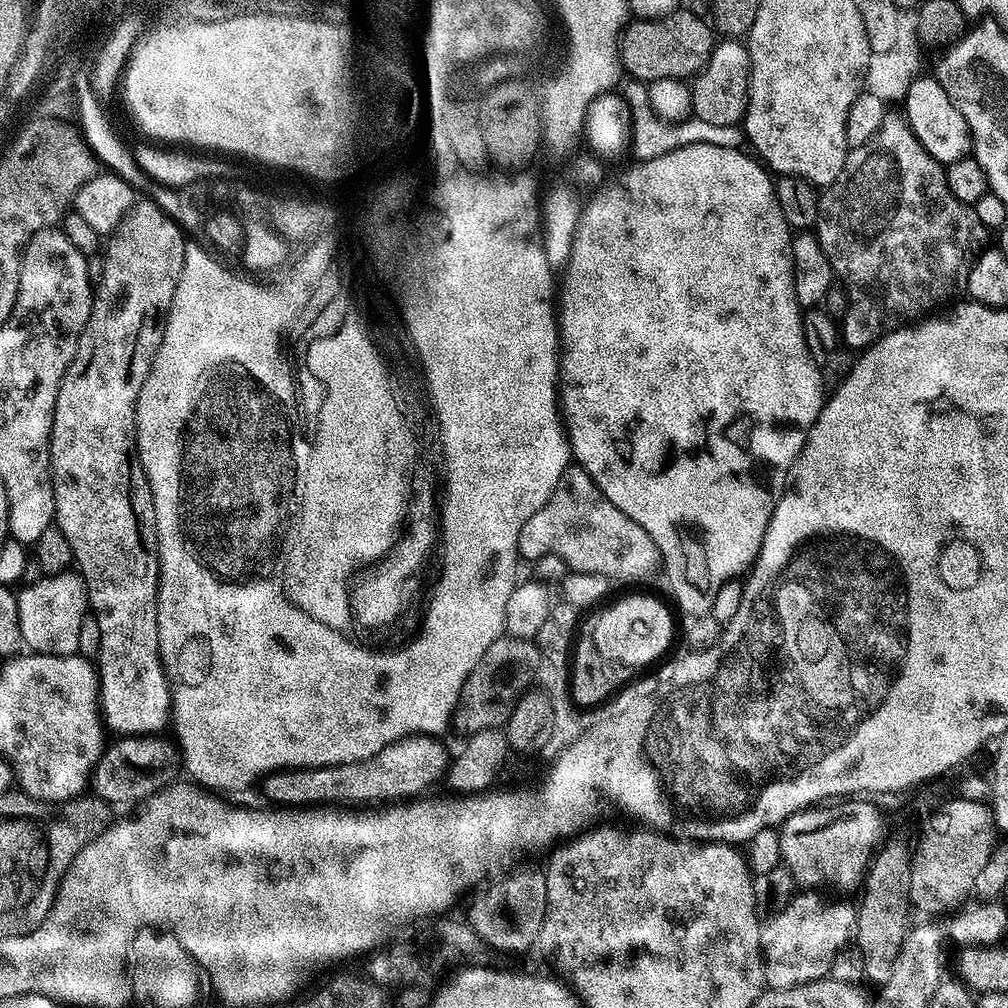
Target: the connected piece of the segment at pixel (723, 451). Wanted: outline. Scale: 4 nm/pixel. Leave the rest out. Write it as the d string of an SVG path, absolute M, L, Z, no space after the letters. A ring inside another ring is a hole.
M624 88L621 89L621 92L606 94L606 98L602 98L602 102L598 102L598 106L592 115L590 143L592 143L593 150L600 155L600 160L598 159L598 187L593 191L592 200L588 203L588 212L584 215L582 230L578 234L578 246L574 246L574 254L569 258L568 263L563 265L561 272L564 273L561 276L559 273L558 279L554 284L554 315L556 318L554 431L562 441L565 449L572 448L571 455L575 459L582 461L586 466L590 466L590 470L594 470L598 482L602 482L602 486L606 486L606 490L610 490L614 502L618 502L618 506L622 506L622 510L634 514L634 518L638 522L642 522L642 526L646 526L646 530L654 538L654 542L658 542L658 546L662 546L671 571L674 573L674 580L676 576L681 590L684 591L685 598L693 600L696 604L712 606L715 605L718 594L722 594L722 590L743 585L758 566L760 555L762 554L762 546L766 542L766 534L774 522L774 512L778 510L778 506L786 494L788 483L790 482L790 474L794 470L794 466L798 462L798 458L802 454L802 450L806 446L806 442L810 438L810 434L814 430L814 426L818 422L820 413L826 404L826 397L820 381L821 361L816 359L814 350L806 338L806 330L804 329L804 310L806 305L804 305L802 298L798 294L798 264L794 254L794 242L792 241L794 225L788 219L786 210L782 206L782 200L778 198L775 179L771 175L768 177L750 157L746 156L748 154L745 151L722 146L721 144L714 144L703 138L697 139L695 142L681 143L679 146L676 146L680 148L674 149L673 152L655 152L651 148L652 124L654 120L653 109L649 105L647 108L634 93L635 91L632 88Z

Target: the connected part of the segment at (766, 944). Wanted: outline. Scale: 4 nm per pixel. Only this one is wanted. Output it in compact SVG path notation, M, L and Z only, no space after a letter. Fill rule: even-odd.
M785 903L781 912L774 913L769 920L767 917L760 926L764 982L772 990L825 979L831 973L837 953L849 945L856 931L855 908L792 903Z

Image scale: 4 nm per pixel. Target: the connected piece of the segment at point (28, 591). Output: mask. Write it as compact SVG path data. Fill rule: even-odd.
M63 560L54 570L40 573L34 582L19 589L18 597L21 638L31 651L47 656L63 656L75 649L82 622L92 615L92 599L86 586L86 574L82 574L82 566L77 560Z

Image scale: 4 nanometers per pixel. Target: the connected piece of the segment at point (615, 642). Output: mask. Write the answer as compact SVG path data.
M624 596L597 618L596 629L590 632L590 636L606 658L614 658L614 662L628 666L654 659L667 646L671 628L668 612L658 601L648 596Z

